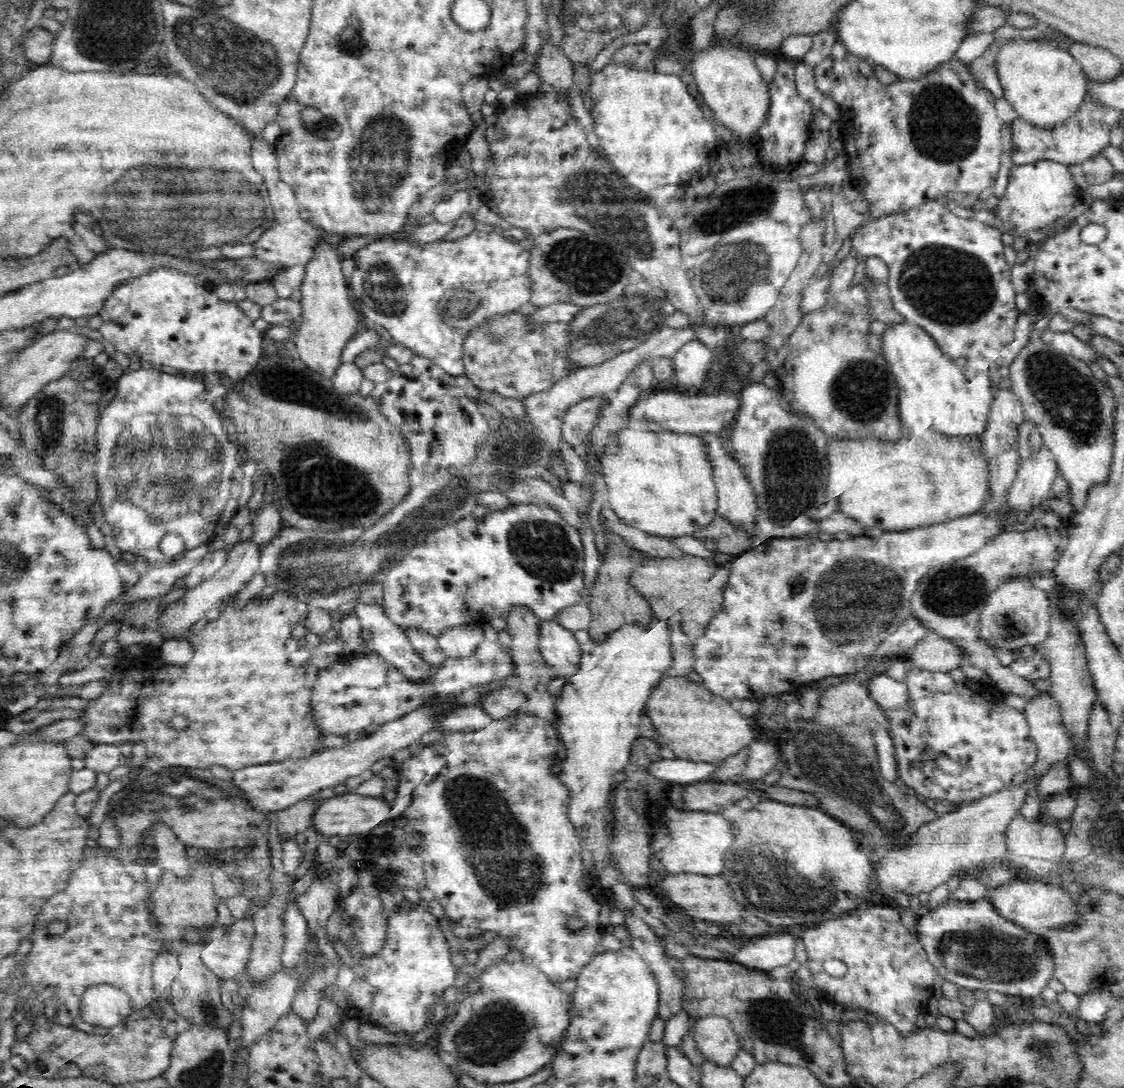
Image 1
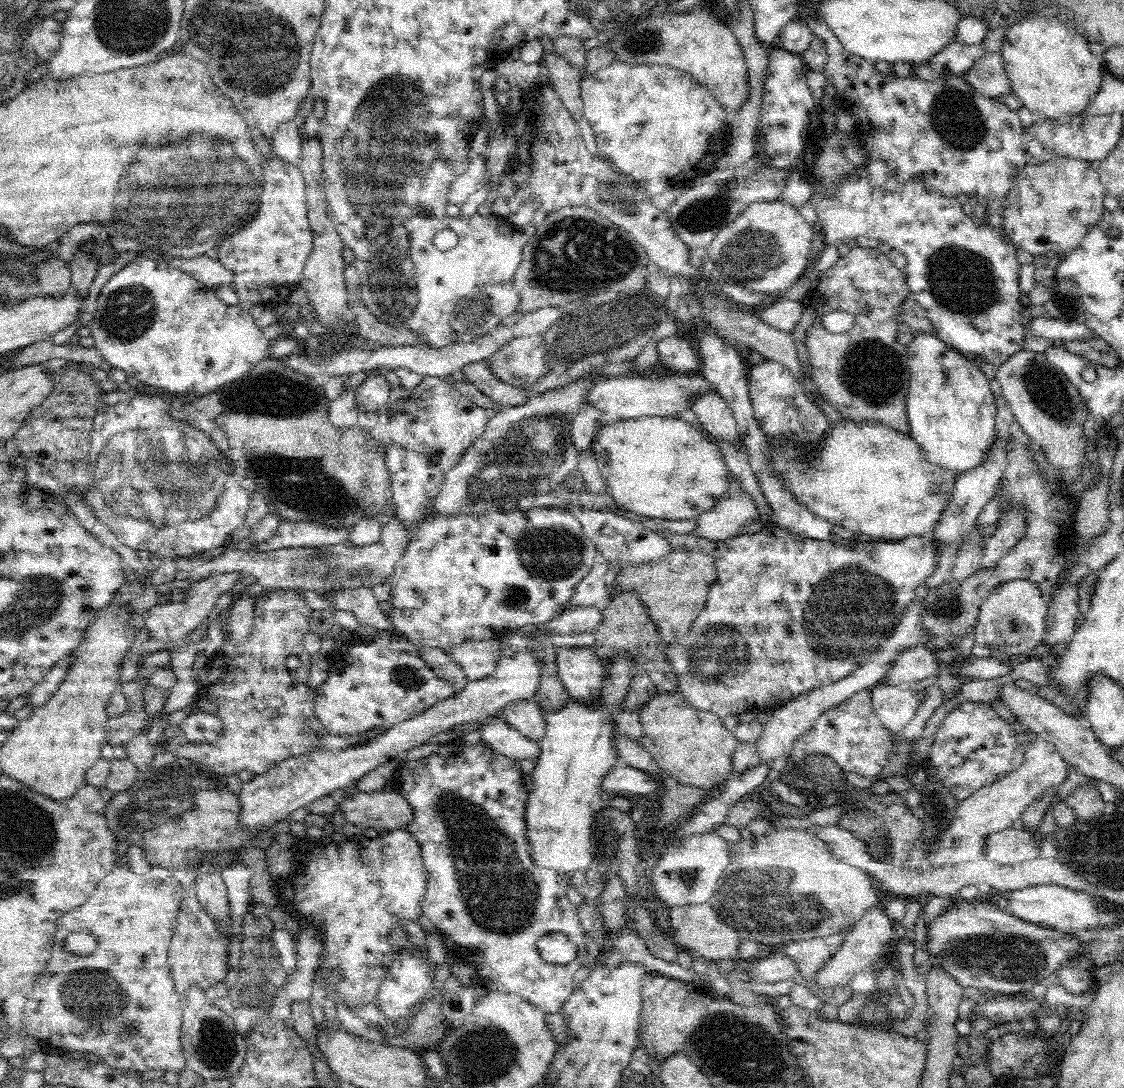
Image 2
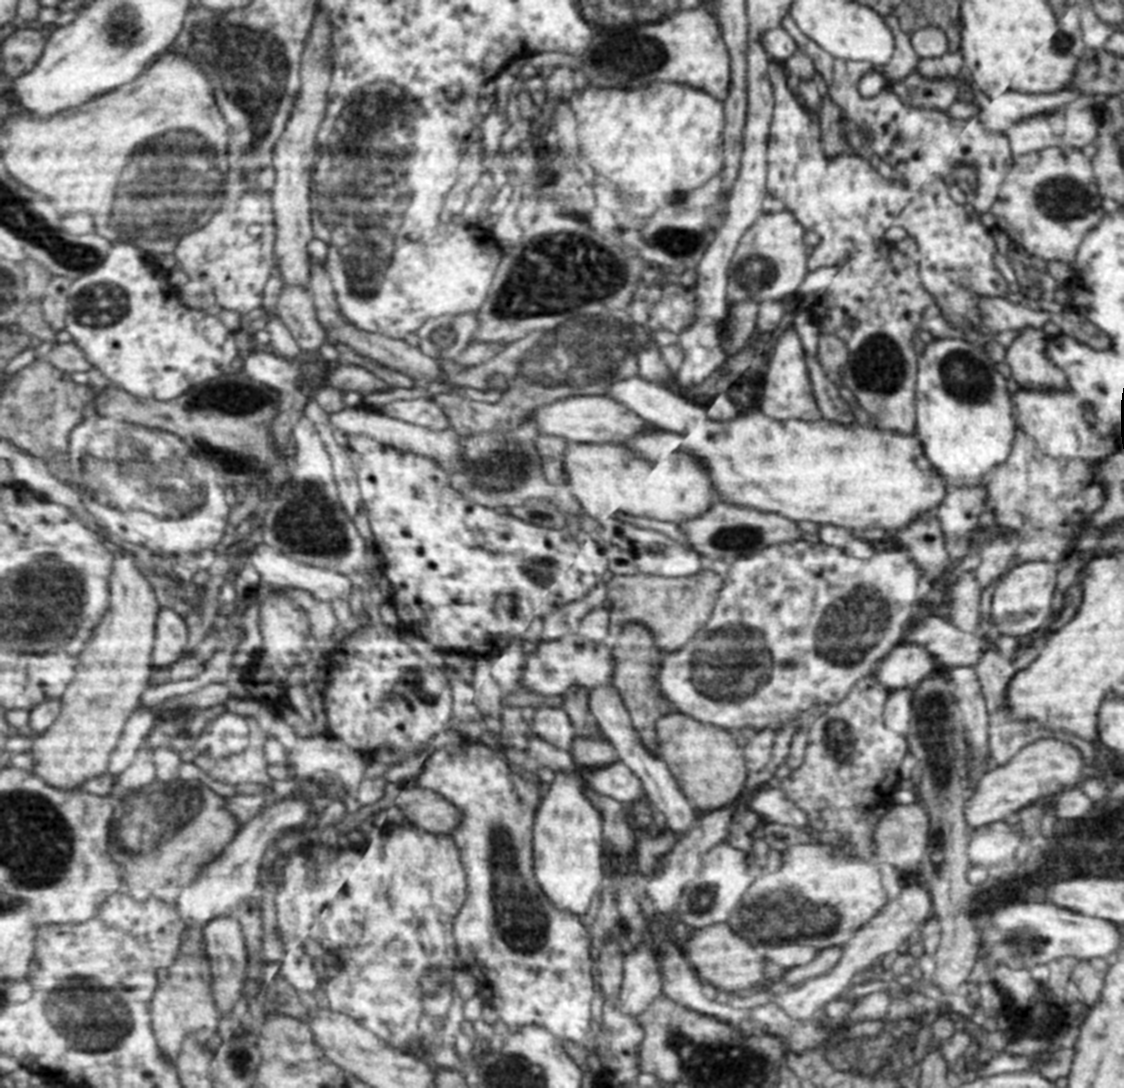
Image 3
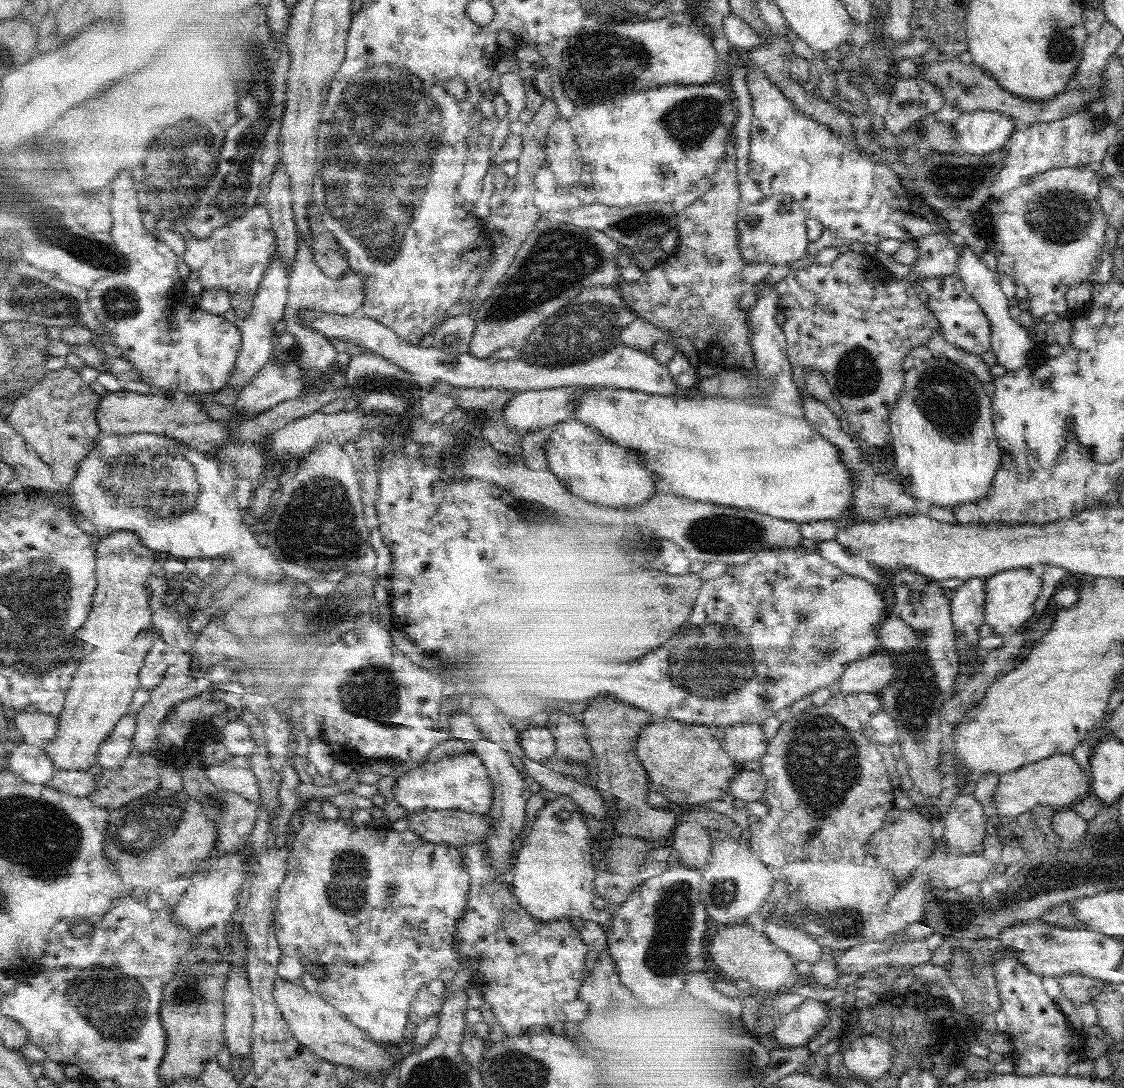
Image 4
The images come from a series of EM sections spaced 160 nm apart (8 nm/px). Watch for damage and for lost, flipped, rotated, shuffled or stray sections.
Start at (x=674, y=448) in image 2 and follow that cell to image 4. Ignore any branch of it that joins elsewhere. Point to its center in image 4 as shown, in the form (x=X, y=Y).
(x=607, y=475)

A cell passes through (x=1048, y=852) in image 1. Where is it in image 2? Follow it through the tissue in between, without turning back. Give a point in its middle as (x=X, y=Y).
(x=1009, y=846)

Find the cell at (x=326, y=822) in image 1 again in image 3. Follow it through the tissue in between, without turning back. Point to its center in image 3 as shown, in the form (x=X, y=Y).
(x=430, y=810)

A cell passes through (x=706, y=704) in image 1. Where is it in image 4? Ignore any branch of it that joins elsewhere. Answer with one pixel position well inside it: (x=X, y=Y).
(x=684, y=763)

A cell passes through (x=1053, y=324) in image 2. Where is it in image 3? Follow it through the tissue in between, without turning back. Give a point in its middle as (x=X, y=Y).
(x=997, y=314)

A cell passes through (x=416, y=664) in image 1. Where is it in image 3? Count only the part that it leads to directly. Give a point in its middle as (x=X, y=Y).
(x=273, y=567)

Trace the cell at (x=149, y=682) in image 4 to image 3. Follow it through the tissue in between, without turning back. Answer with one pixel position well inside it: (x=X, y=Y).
(x=173, y=631)

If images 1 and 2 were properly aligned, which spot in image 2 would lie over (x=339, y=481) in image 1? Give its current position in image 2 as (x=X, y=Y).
(x=344, y=492)

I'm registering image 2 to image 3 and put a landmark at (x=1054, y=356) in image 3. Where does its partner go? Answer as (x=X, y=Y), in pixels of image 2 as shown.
(x=1049, y=370)

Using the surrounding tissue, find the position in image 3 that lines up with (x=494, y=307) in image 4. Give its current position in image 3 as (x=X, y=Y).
(x=482, y=321)

